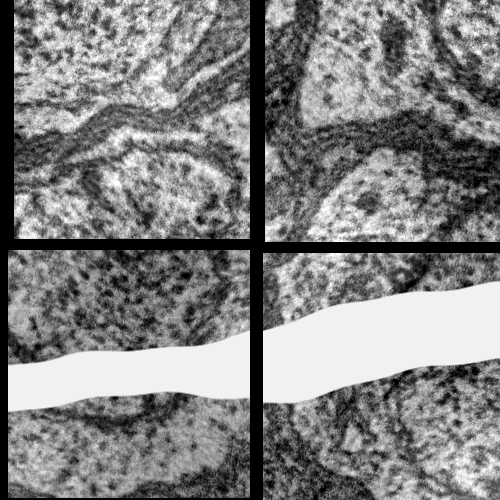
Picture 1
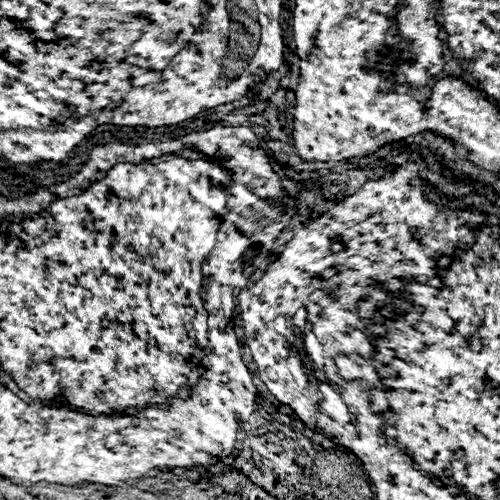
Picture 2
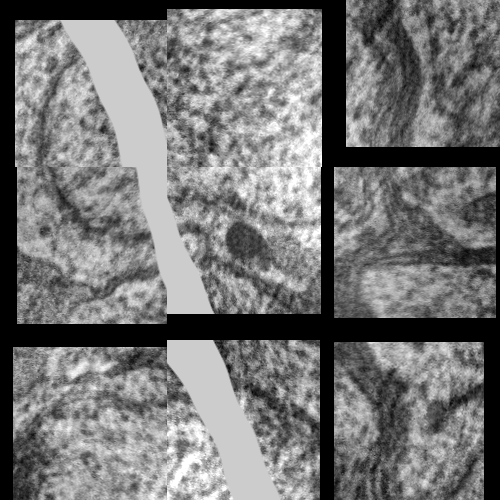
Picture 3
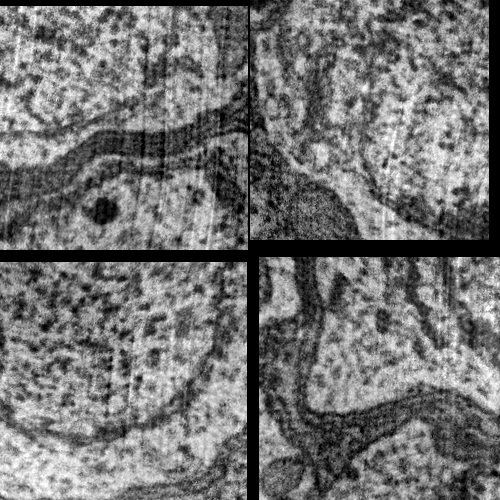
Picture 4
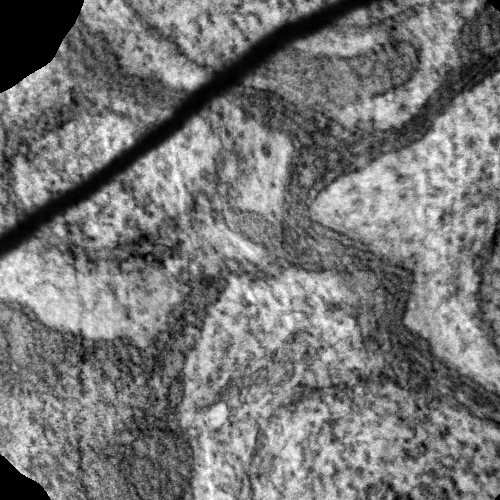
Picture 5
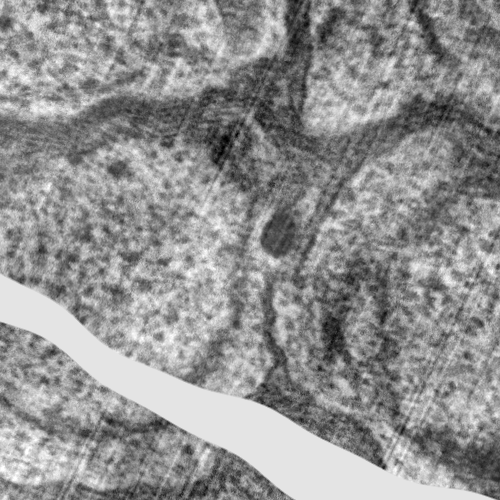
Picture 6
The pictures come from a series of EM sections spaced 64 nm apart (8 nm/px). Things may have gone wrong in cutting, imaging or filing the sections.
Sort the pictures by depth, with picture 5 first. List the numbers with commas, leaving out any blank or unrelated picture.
5, 1, 2, 4, 6, 3

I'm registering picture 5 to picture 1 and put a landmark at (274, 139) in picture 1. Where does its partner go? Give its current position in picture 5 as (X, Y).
(291, 190)

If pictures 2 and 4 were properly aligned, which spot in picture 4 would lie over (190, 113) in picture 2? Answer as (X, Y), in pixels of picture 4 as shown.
(187, 127)

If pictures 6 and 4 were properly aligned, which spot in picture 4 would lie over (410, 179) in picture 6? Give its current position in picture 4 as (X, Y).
(414, 458)

